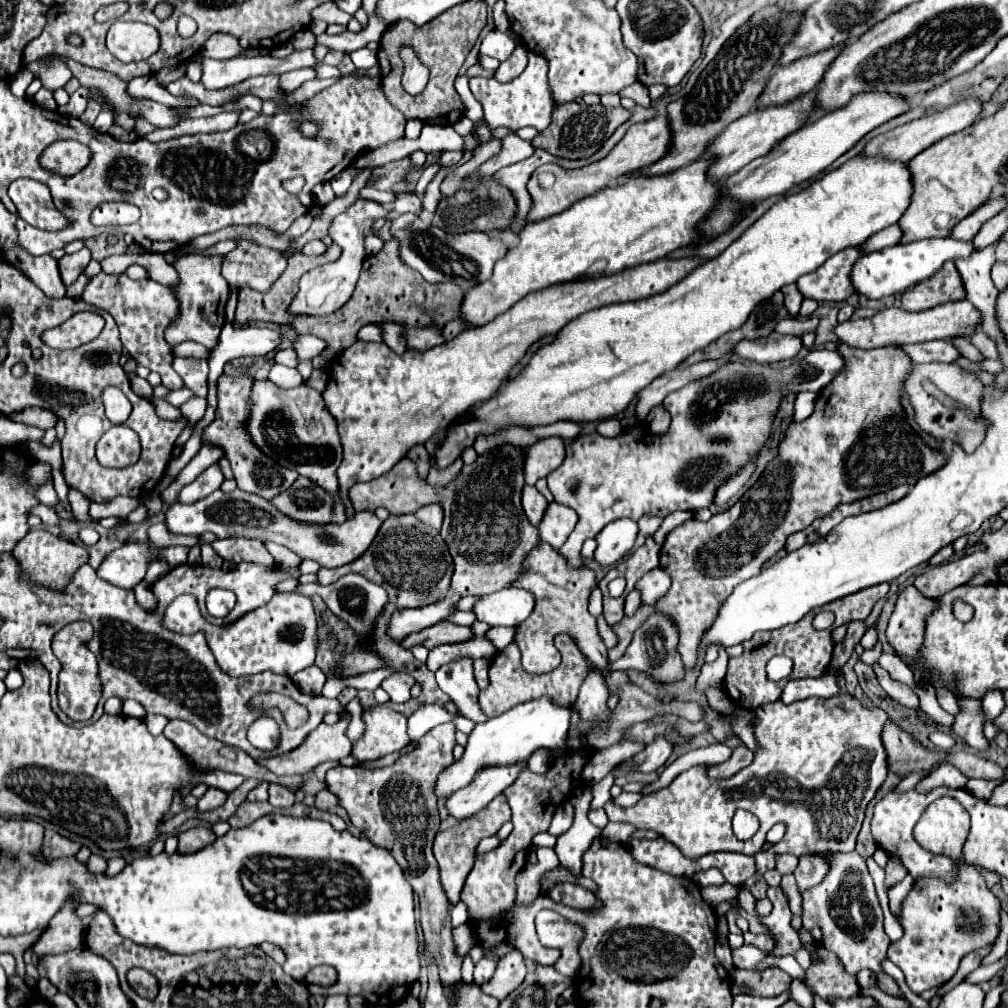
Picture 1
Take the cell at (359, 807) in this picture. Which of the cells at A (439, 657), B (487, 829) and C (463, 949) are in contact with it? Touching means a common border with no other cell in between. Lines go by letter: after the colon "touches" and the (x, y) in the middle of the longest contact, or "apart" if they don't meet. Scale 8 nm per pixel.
A: apart
B: touches (438, 869)
C: touches (453, 945)

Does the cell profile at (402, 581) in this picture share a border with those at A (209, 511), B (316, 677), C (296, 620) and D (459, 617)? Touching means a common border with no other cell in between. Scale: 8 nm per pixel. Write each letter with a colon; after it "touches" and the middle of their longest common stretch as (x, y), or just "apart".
A: touches (357, 556)
B: apart
C: apart
D: apart

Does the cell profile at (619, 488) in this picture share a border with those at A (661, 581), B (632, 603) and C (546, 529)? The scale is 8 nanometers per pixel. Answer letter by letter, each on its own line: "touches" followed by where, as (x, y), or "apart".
A: apart
B: apart
C: touches (576, 521)

